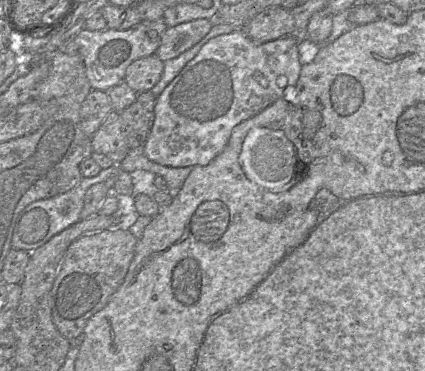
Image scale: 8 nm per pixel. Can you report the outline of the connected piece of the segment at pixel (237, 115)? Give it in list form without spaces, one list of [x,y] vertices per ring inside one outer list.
[[[241,28],[207,41],[157,97],[154,124],[144,145],[144,155],[162,166],[187,167],[209,164],[227,145],[233,128],[279,99],[298,80],[302,64],[293,36],[256,44]]]

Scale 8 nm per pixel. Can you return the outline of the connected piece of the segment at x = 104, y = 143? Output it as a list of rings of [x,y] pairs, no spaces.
[[[112,110],[99,129],[91,137],[94,152],[110,158],[115,164],[120,164],[129,153],[129,147],[124,139],[120,112]]]

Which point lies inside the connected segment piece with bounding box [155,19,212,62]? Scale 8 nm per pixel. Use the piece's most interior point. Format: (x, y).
(175, 40)

